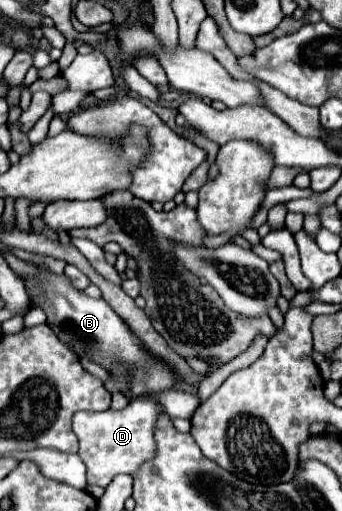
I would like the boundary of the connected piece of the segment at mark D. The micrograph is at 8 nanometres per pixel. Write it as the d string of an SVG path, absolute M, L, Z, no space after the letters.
M141 397L131 401L121 411L79 411L73 415L73 431L79 437L79 457L87 465L87 483L107 487L115 475L119 473L135 473L137 467L151 457L155 457L155 419L159 415L159 407Z

